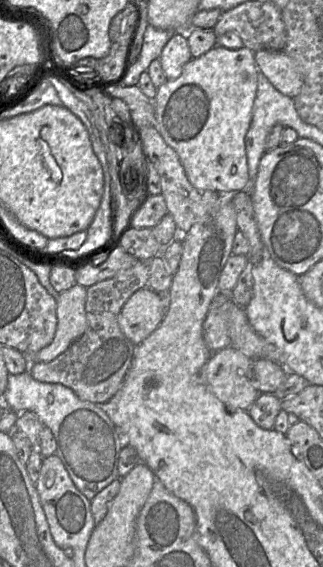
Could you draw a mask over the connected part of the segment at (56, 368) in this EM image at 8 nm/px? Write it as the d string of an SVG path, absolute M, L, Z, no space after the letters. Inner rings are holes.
M137 261L131 268L121 270L112 278L88 287L85 305L86 331L54 360L30 363L31 376L39 382L62 384L83 401L104 404L110 400L121 387L135 350L135 345L119 327L118 315L133 293L147 287L148 278L148 262Z

